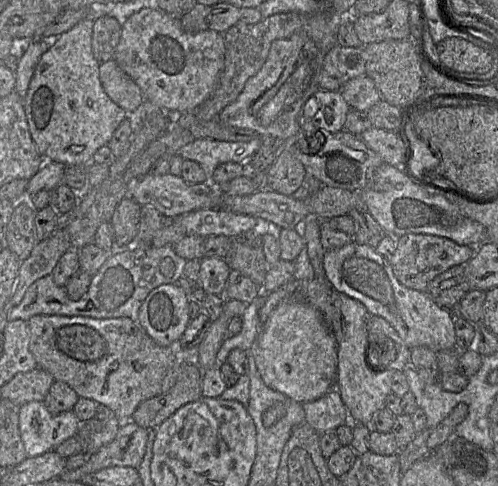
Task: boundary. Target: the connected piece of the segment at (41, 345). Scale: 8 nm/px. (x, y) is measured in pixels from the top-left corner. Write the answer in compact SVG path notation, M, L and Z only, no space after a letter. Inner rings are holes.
M35 315L27 325L37 368L66 383L80 398L107 406L121 421L130 420L141 402L170 390L179 374L176 348L156 344L130 318Z

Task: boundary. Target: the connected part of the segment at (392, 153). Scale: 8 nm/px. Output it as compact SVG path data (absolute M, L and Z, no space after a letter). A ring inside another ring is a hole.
M372 127L358 135L365 145L377 153L384 163L404 167L407 161L407 146L398 131Z

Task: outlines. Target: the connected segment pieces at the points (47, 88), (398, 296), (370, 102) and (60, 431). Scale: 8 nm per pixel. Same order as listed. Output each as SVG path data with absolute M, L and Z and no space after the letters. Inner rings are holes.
M84 18L81 21L79 21L76 25L74 25L70 30L63 32L62 34L58 35L57 37L55 37L54 39L49 41L49 48L41 55L41 57L39 58L39 61L36 65L34 74L32 76L32 79L29 83L29 87L27 90L27 93L25 95L25 97L23 98L23 107L24 107L24 111L26 114L26 120L28 123L28 127L29 127L29 131L31 134L31 137L38 149L38 151L41 153L41 155L45 158L45 160L47 161L56 161L56 162L60 162L63 163L65 165L87 165L90 162L92 162L92 157L94 155L94 153L96 152L96 150L98 148L100 148L103 145L108 144L110 138L112 137L113 132L115 131L115 129L117 128L117 126L127 117L129 117L129 115L134 115L134 114L128 114L123 108L121 108L120 106L118 106L115 102L113 102L109 96L106 94L106 92L104 91L102 84L100 82L100 78L99 78L99 65L100 63L97 61L97 59L94 57L93 54L93 50L92 50L92 32L93 32L93 23L94 20L92 18Z
M352 241L341 248L326 251L323 257L323 267L327 280L335 291L344 293L362 303L369 315L379 316L388 321L410 349L425 346L438 353L456 348L455 313L439 307L427 292L413 290L402 285L395 277L389 259L379 254L375 248Z
M367 75L350 79L339 91L350 108L358 111L368 111L382 100L373 79Z
M32 401L20 406L19 432L27 457L36 457L78 432L79 420L75 413L50 413L43 402Z

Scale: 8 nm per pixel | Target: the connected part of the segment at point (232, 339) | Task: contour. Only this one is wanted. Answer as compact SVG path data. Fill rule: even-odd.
M262 289L262 293L255 300L247 304L247 308L241 316L241 331L224 339L217 353L217 363L227 362L229 353L236 348L244 351L251 349L261 329L259 311L263 304L263 297L266 294L263 293Z

